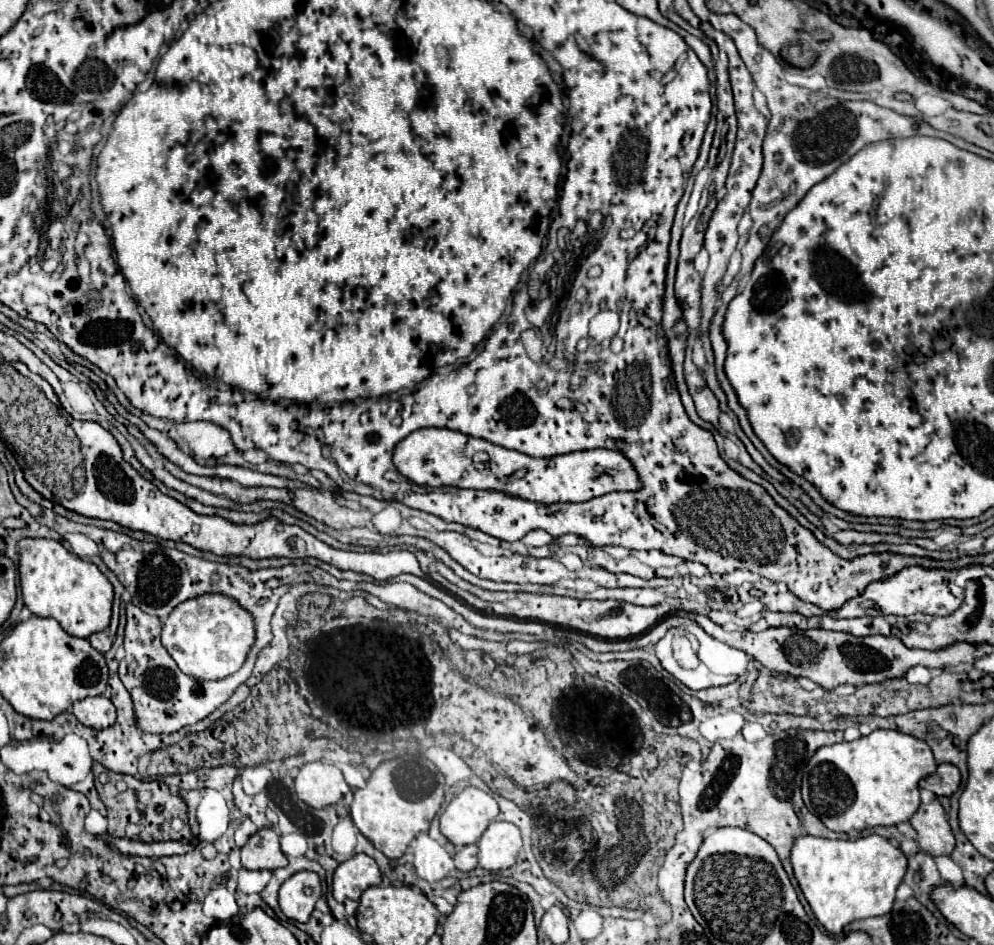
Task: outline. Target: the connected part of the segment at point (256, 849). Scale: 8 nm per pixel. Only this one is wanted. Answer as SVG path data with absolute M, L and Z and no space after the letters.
M259 829L241 847L241 863L245 869L279 869L289 861L279 847L279 833L275 829Z

